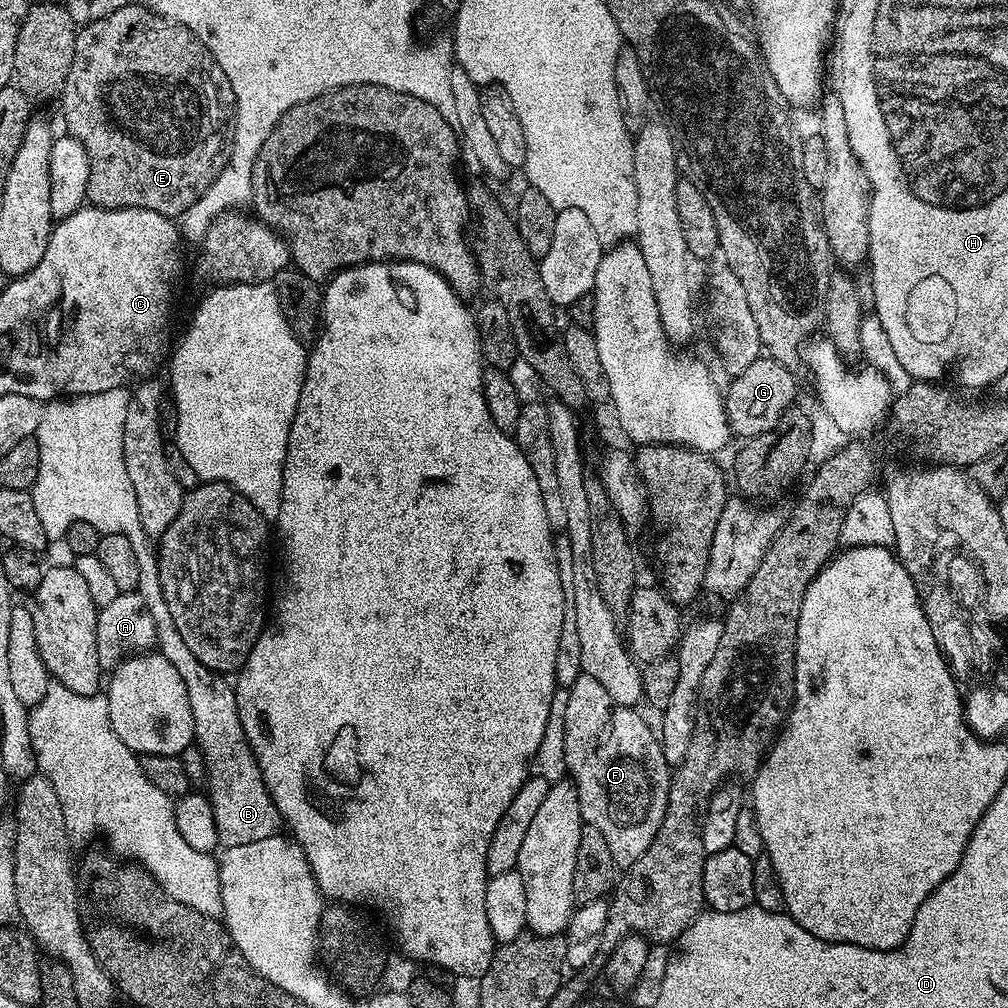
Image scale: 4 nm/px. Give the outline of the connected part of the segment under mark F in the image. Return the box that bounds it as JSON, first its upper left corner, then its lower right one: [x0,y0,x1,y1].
[566,675,672,870]

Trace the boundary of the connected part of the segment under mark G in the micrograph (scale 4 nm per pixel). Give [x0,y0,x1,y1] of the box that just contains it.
[724,354,796,438]

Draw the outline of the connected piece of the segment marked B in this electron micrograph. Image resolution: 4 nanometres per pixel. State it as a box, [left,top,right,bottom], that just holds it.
[136,542,283,848]

